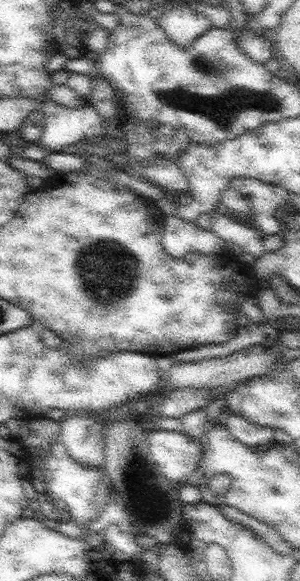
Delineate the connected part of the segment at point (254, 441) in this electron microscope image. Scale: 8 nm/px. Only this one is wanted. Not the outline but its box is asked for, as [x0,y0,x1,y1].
[221,408,273,450]

